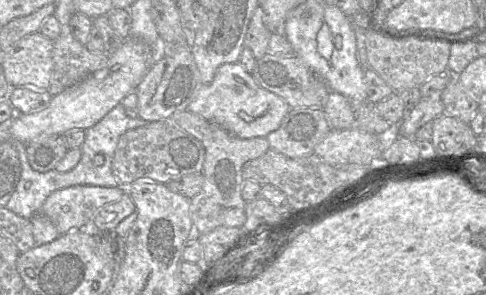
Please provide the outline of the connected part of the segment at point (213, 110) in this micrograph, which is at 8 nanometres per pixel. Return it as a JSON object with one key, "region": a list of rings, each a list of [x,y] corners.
{"region":[[[239,63],[221,65],[209,84],[193,93],[187,110],[223,127],[243,139],[266,137],[277,130],[291,107],[280,96],[260,86],[251,73]]]}

